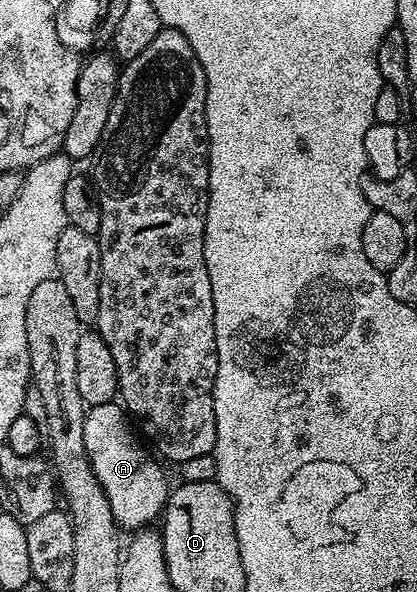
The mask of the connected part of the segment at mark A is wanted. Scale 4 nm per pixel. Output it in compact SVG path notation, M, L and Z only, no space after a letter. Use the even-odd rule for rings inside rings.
M119 403L94 404L85 411L82 438L86 441L86 454L90 458L94 478L98 478L98 482L110 502L110 510L114 514L116 523L124 530L127 528L132 528L131 530L147 529L152 524L151 520L155 516L157 519L163 513L170 491L170 483L168 484L163 470L160 469L161 461L147 447L144 449L140 445L141 437L138 432L138 437L136 437L135 431L137 432L137 429L134 427L129 413Z

